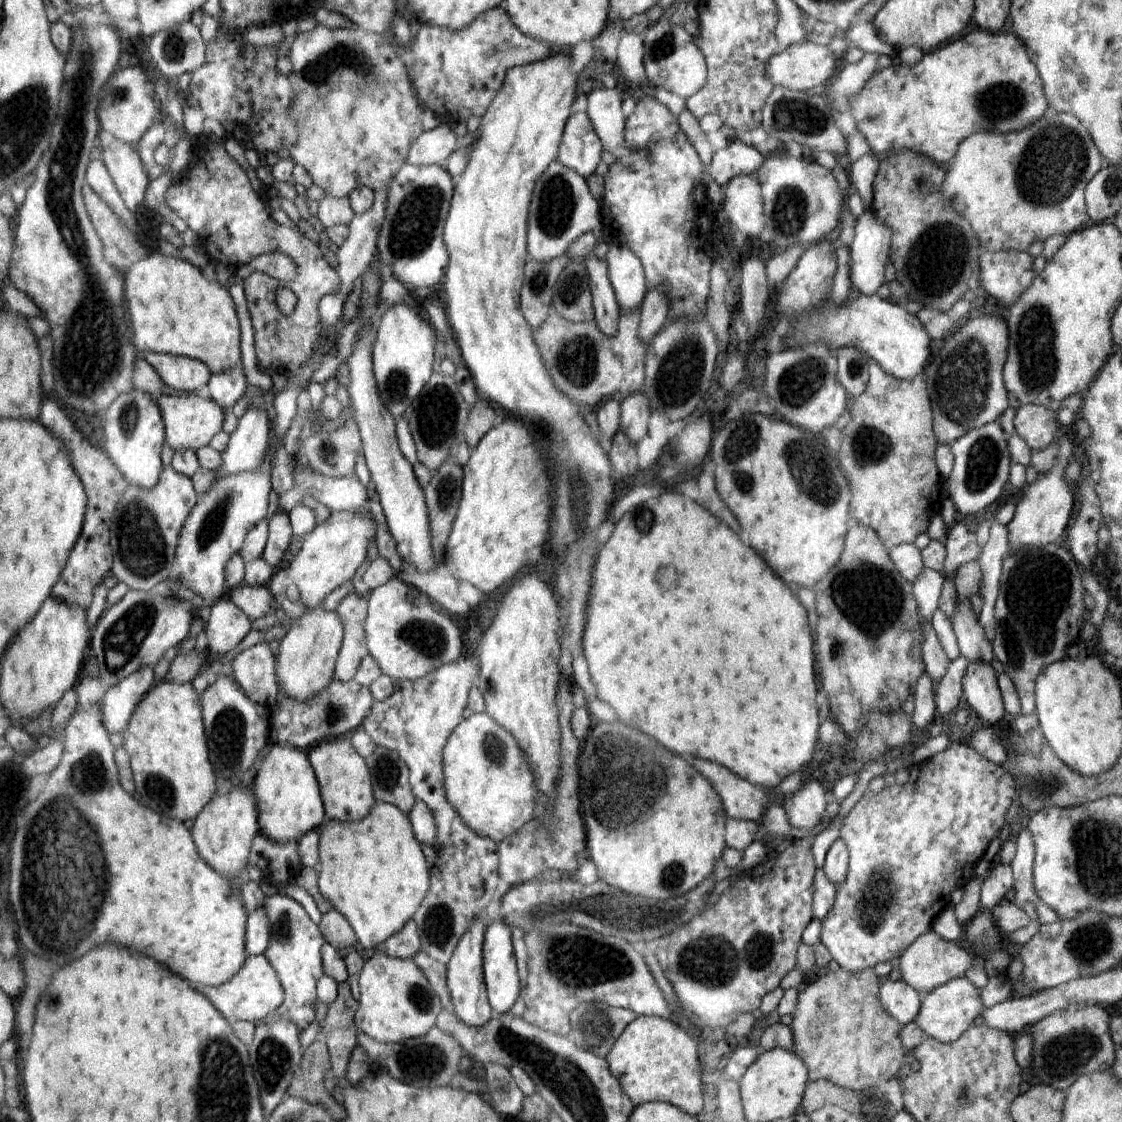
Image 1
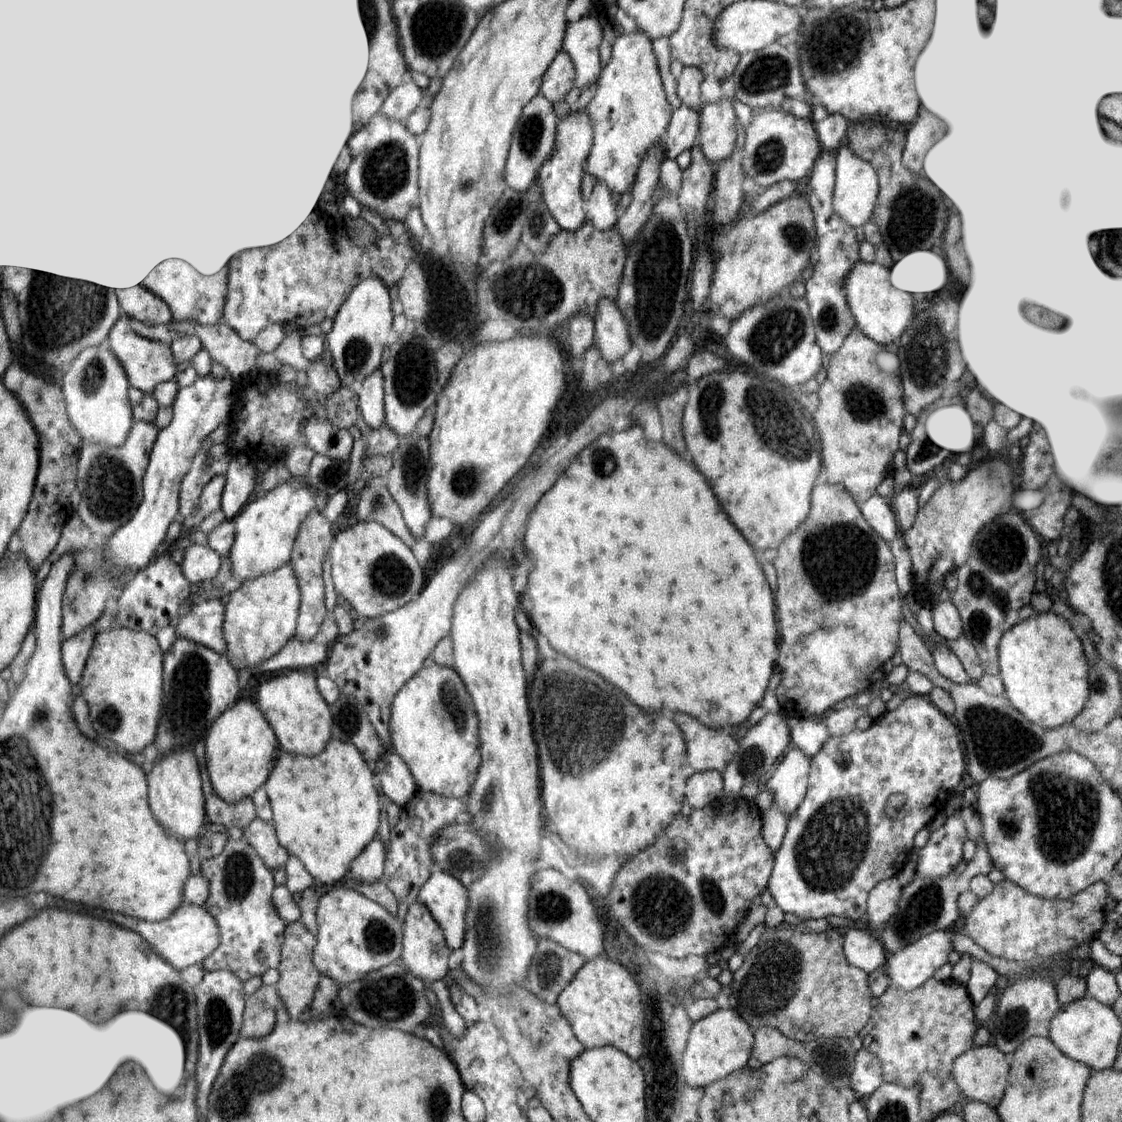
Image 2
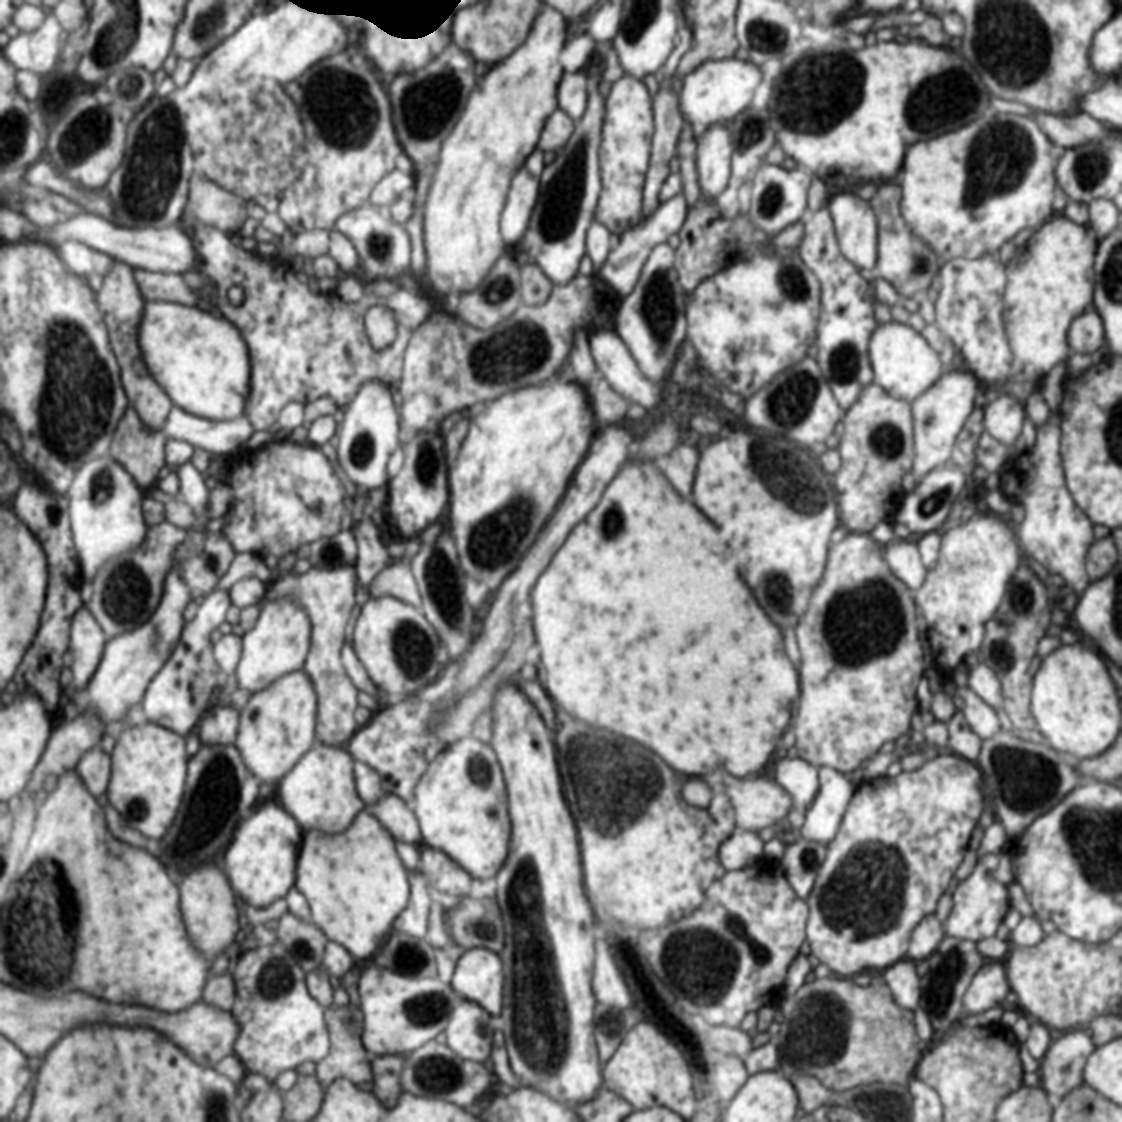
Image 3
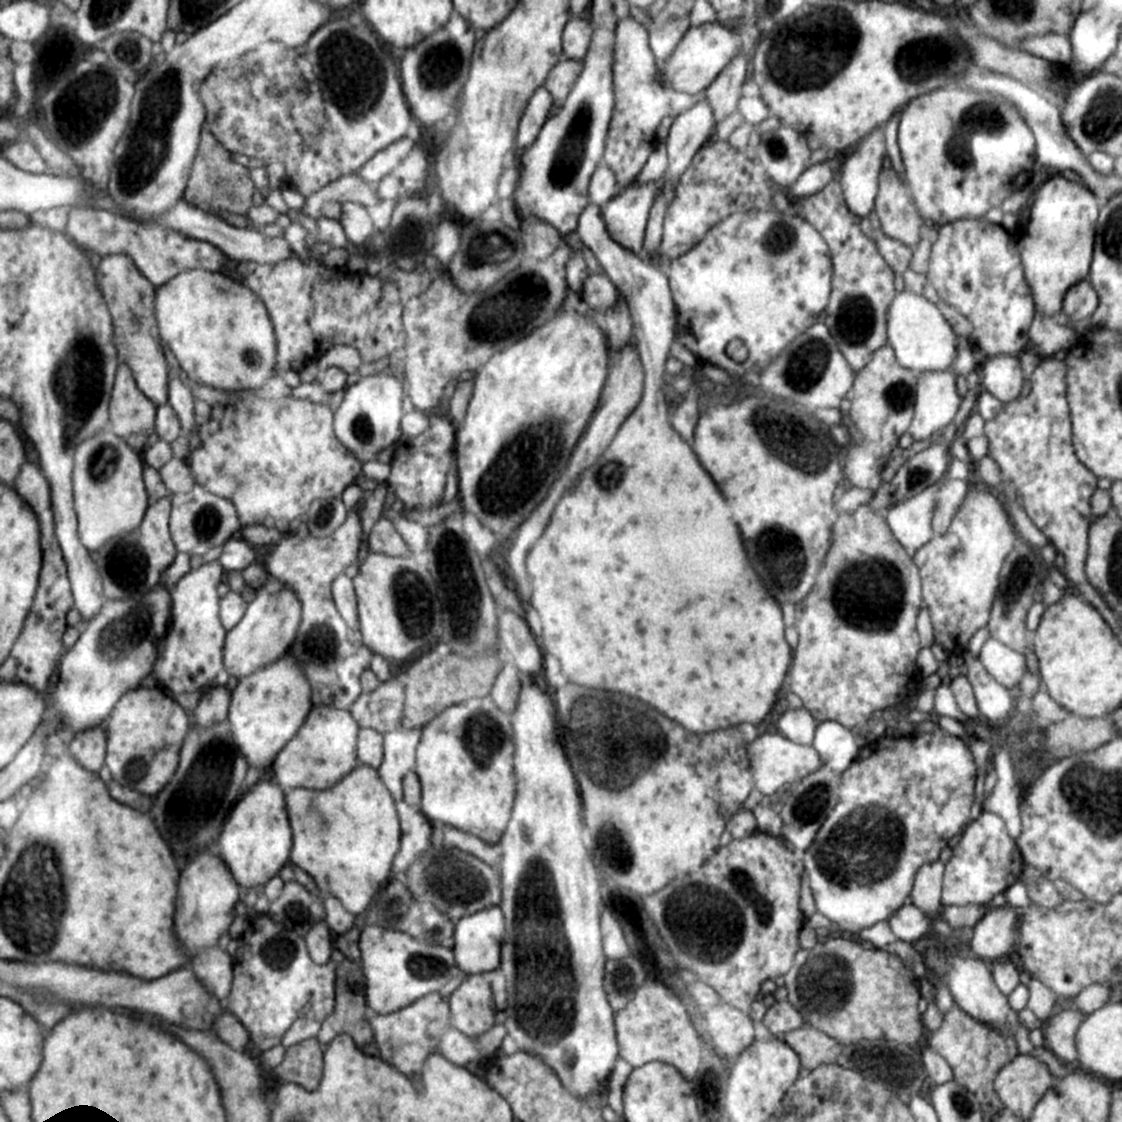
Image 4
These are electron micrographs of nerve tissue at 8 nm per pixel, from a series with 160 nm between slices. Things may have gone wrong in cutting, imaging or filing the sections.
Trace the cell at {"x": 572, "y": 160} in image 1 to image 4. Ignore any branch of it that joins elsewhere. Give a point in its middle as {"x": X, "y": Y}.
{"x": 565, "y": 75}

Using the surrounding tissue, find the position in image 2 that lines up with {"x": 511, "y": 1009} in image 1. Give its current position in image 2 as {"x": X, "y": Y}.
{"x": 460, "y": 954}

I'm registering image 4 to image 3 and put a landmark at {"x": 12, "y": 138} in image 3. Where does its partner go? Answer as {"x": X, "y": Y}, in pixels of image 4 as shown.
{"x": 10, "y": 99}

